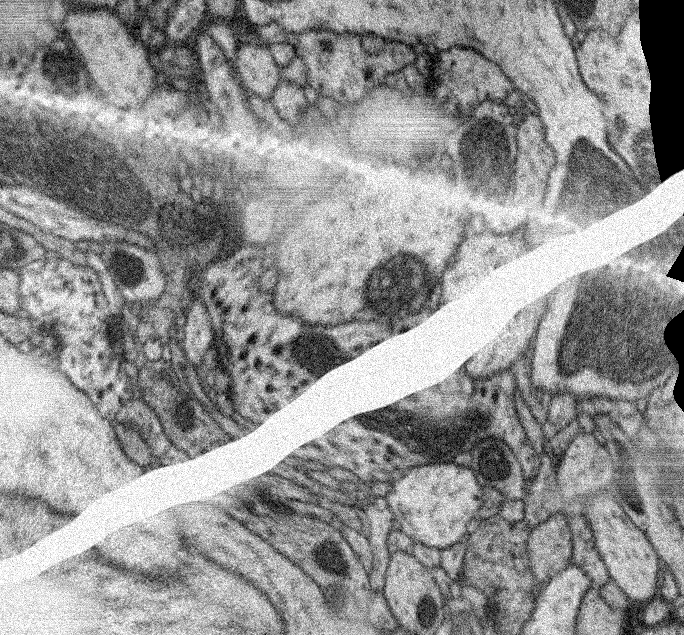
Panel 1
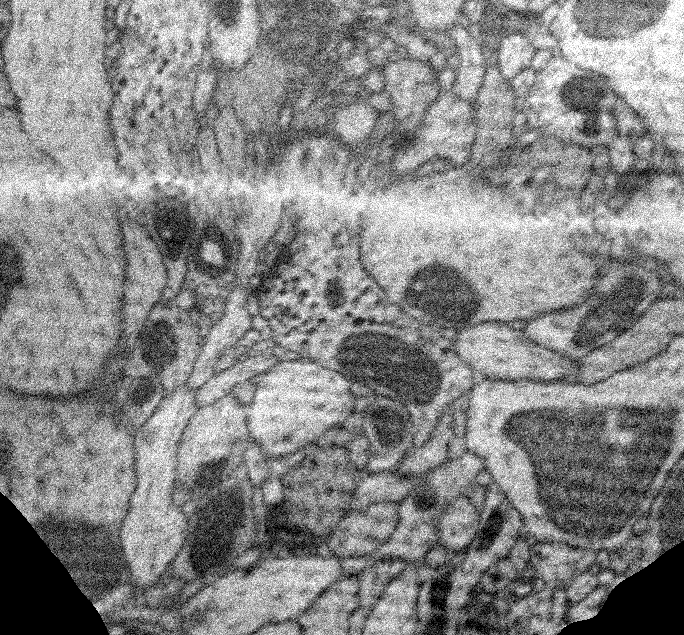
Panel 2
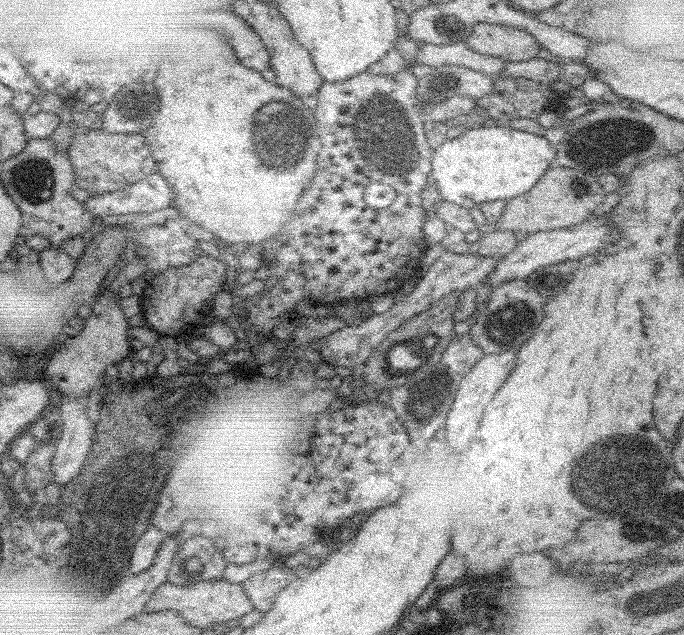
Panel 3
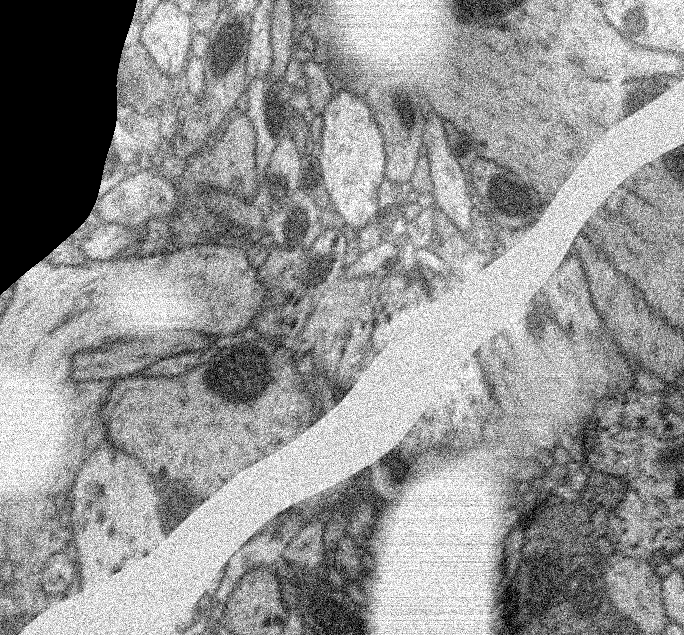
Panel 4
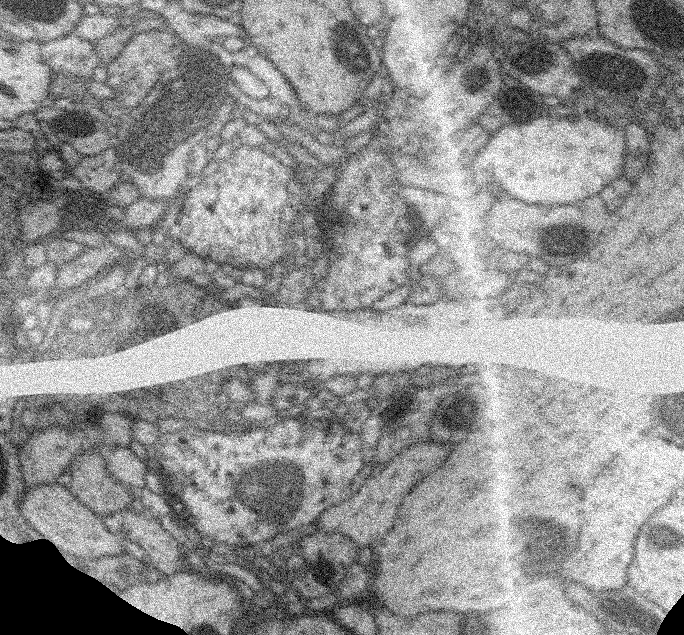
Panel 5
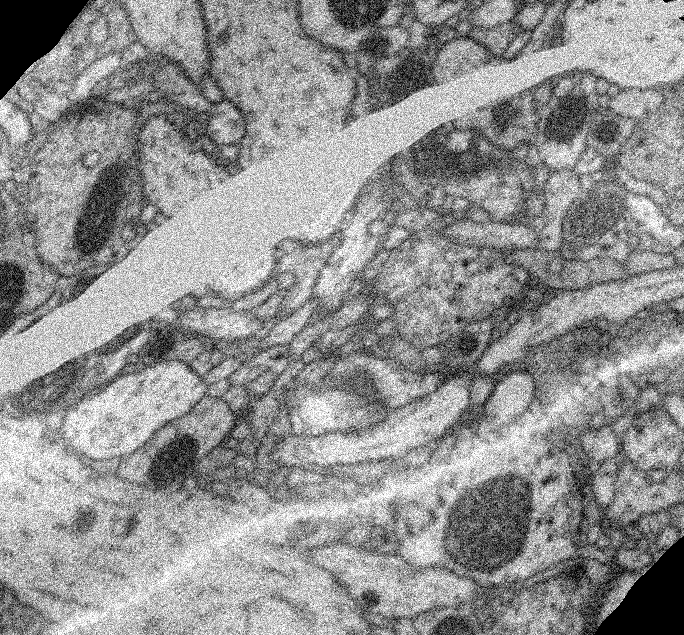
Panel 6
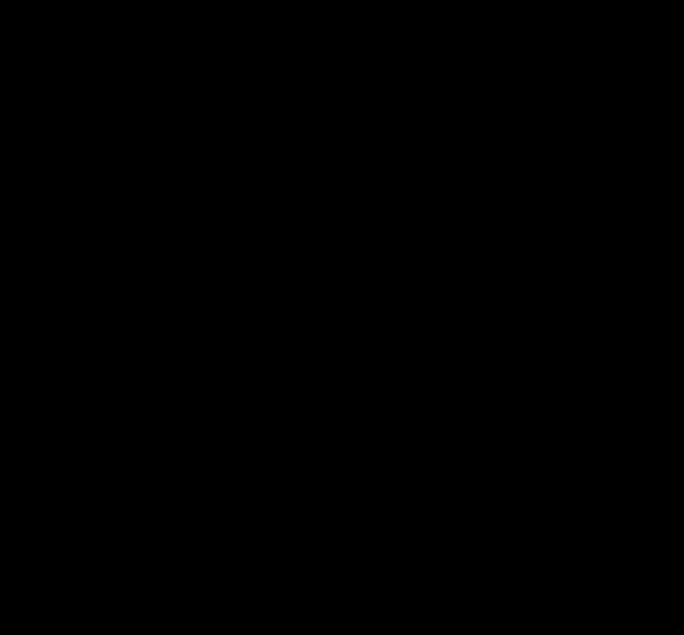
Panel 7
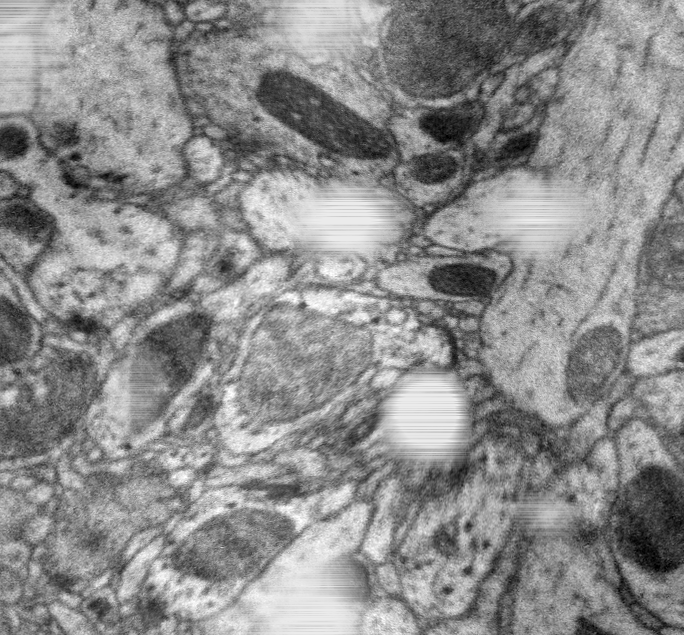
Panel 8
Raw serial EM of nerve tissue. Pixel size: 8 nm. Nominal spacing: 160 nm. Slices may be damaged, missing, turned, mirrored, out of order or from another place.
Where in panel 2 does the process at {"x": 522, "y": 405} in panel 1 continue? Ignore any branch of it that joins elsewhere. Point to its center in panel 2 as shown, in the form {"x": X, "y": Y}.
{"x": 433, "y": 451}

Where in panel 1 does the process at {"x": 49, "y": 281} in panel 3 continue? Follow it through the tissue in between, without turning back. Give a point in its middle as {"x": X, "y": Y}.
{"x": 258, "y": 71}

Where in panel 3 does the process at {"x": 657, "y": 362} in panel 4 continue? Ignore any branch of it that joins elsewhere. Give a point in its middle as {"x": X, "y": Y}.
{"x": 476, "y": 390}

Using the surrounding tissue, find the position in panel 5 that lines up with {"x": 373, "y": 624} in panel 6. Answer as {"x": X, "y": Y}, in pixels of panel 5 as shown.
{"x": 392, "y": 545}

